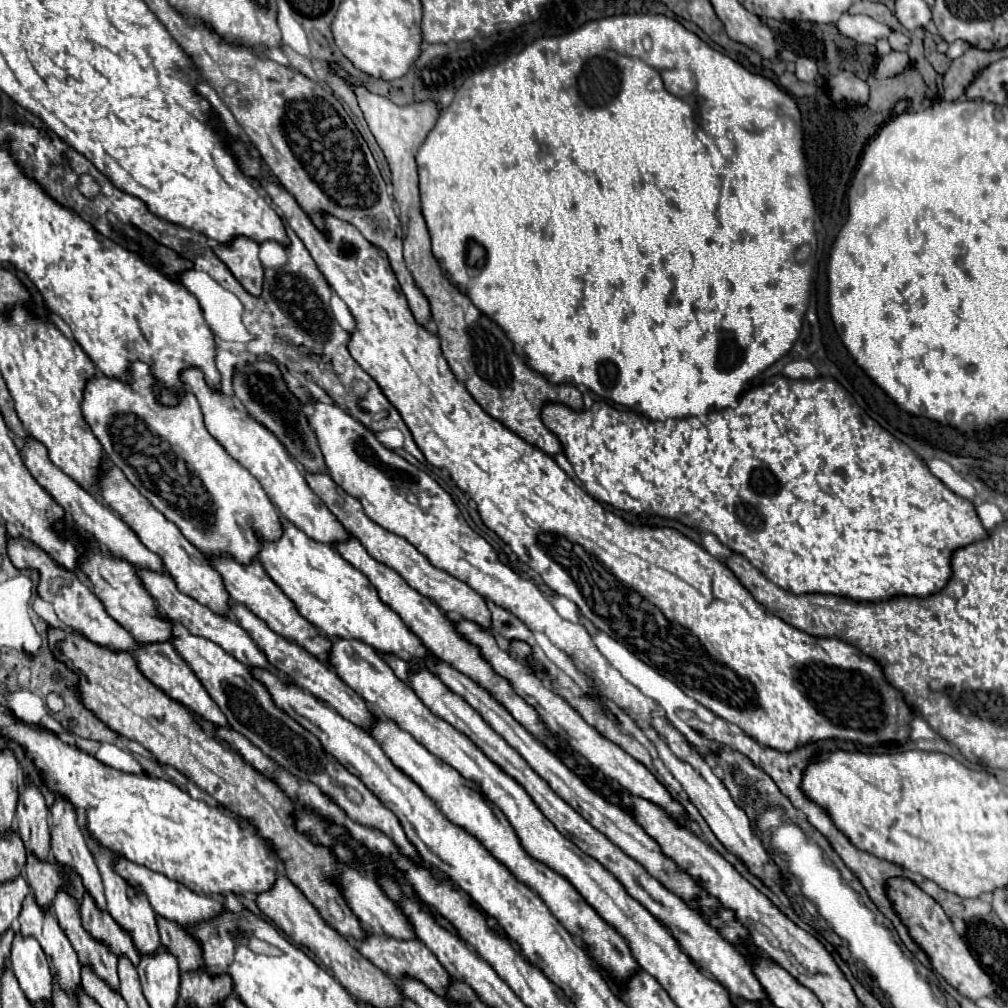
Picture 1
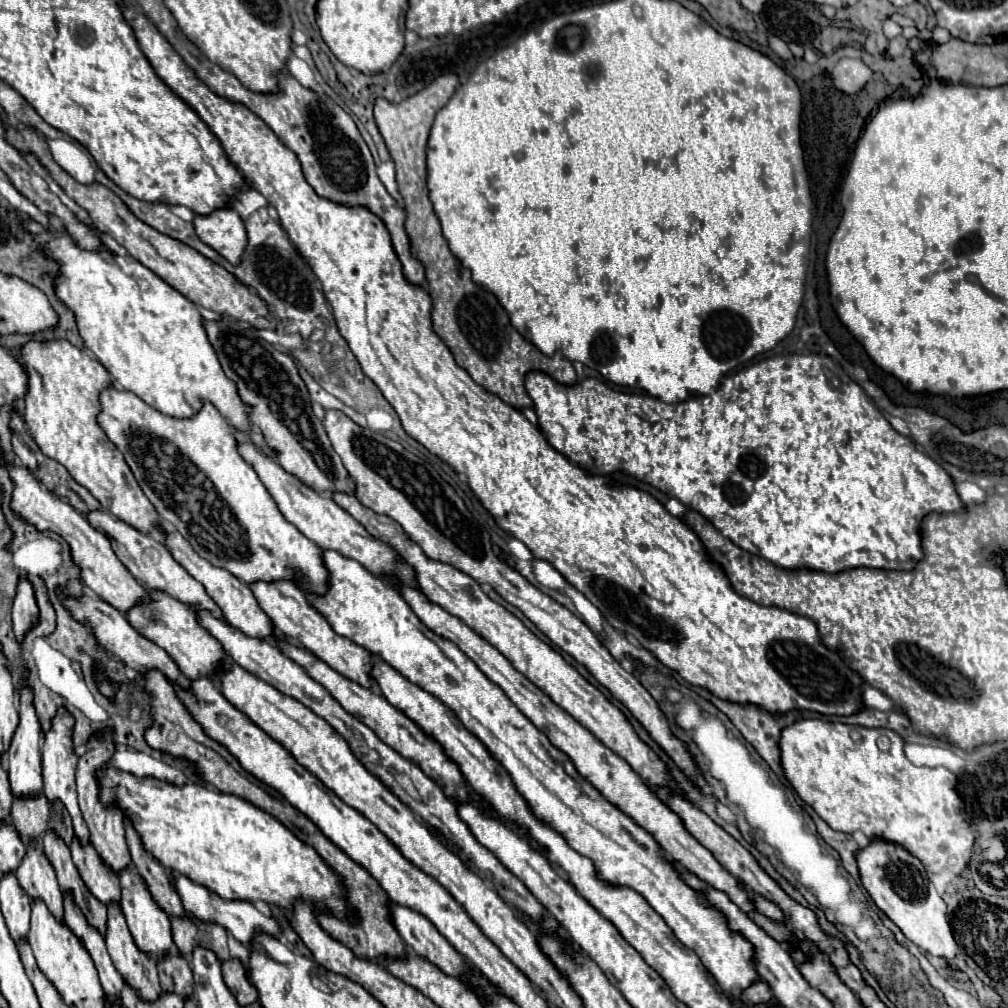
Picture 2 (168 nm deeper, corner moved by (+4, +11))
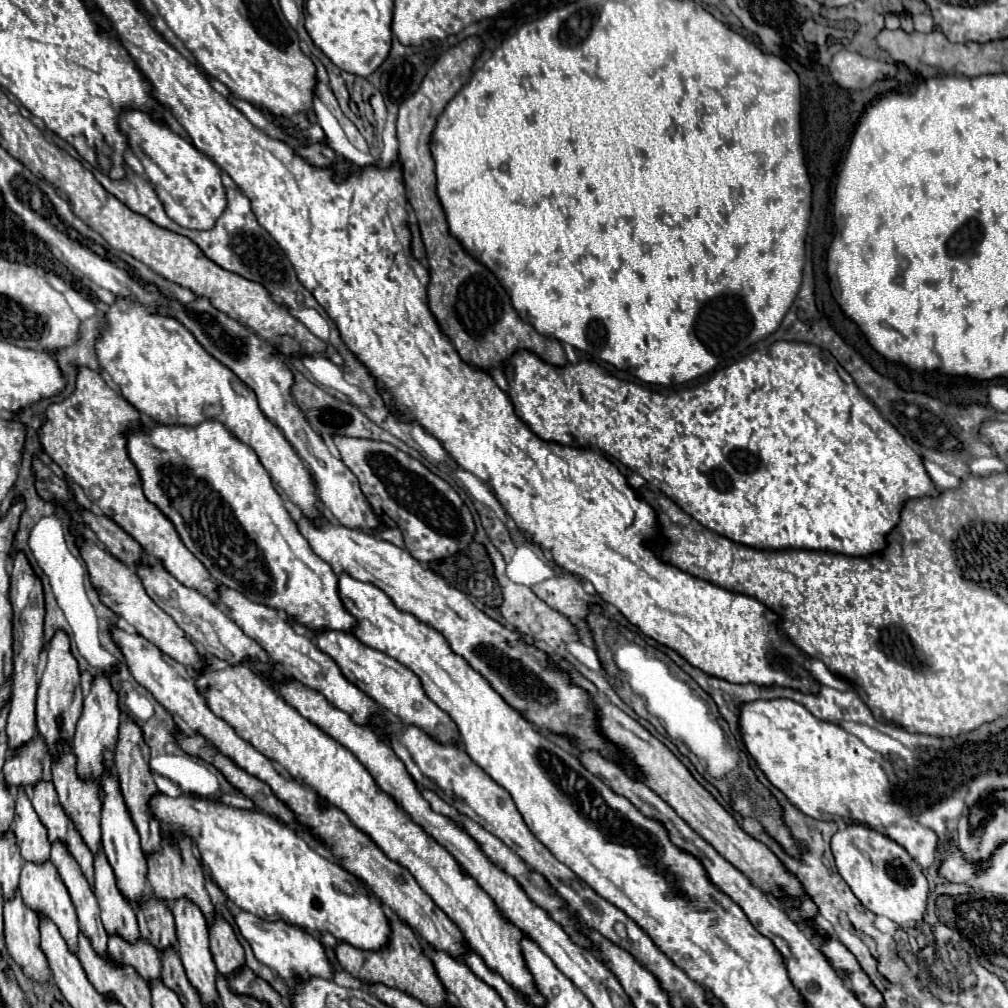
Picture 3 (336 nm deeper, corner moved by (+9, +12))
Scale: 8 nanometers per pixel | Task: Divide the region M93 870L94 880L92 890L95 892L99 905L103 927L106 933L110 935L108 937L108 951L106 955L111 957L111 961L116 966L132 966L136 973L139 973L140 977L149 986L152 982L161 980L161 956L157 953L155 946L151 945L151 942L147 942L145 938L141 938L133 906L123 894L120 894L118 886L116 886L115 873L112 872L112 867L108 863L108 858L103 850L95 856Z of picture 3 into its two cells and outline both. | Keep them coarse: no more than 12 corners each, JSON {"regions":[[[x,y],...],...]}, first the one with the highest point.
{"regions":[[[103,850],[93,888],[107,934],[137,942],[133,906],[120,894]],[[110,935],[106,955],[132,966],[149,986],[161,980],[161,956],[145,938]]]}

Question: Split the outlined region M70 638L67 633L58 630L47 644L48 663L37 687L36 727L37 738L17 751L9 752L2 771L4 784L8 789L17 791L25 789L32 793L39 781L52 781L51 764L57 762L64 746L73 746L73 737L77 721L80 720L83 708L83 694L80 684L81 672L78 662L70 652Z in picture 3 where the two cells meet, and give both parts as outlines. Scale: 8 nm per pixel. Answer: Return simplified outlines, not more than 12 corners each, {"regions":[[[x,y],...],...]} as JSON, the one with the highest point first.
{"regions":[[[58,630],[37,687],[37,736],[51,762],[73,746],[83,708],[78,662]],[[37,738],[9,752],[2,771],[13,791],[52,781],[51,758]]]}

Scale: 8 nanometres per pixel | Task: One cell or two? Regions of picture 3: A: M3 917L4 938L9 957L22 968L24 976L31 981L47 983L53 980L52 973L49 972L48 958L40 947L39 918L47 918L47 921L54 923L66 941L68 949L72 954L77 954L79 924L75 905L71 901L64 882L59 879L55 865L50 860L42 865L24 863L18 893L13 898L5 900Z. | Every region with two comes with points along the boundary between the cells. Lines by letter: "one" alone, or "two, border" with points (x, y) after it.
A: two, border (18, 892), (22, 897), (22, 901), (39, 917)

